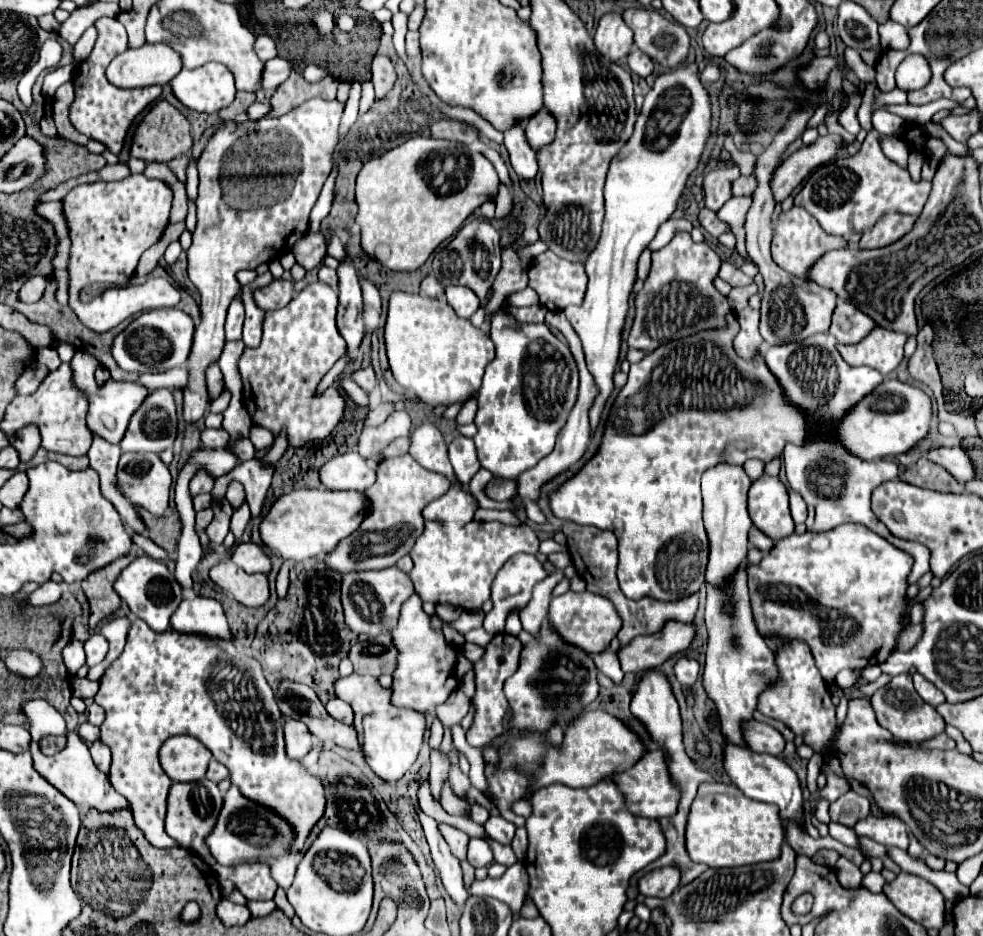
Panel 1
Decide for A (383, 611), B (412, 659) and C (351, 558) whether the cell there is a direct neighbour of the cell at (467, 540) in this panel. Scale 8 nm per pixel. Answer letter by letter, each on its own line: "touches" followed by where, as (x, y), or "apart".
A: touches (412, 583)
B: touches (418, 597)
C: touches (417, 537)

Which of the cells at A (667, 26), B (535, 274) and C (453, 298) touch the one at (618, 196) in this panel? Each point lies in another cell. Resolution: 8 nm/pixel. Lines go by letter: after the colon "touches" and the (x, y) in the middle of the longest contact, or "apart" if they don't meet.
A: touches (673, 67)
B: touches (585, 289)
C: apart

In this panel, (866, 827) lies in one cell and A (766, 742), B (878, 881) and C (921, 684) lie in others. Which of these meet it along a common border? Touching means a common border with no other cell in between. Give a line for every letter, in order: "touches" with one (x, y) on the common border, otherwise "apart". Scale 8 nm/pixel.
A: apart
B: apart
C: apart

